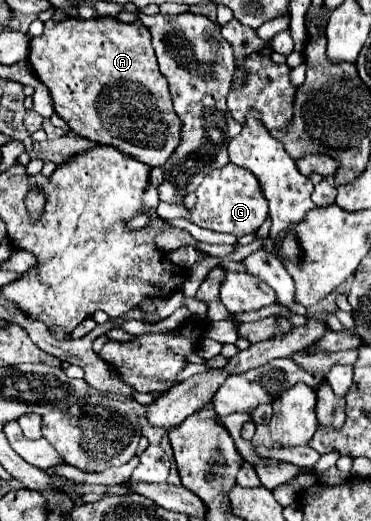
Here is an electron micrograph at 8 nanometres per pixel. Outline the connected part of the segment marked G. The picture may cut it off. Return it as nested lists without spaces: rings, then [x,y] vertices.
[[[225,165],[221,169],[215,169],[205,177],[205,181],[197,187],[197,203],[193,209],[187,209],[185,205],[171,205],[161,201],[157,207],[157,215],[165,219],[187,219],[199,227],[213,229],[219,233],[233,233],[237,237],[243,237],[247,233],[255,233],[265,219],[269,219],[269,203],[263,195],[261,183],[257,177],[239,165]]]

